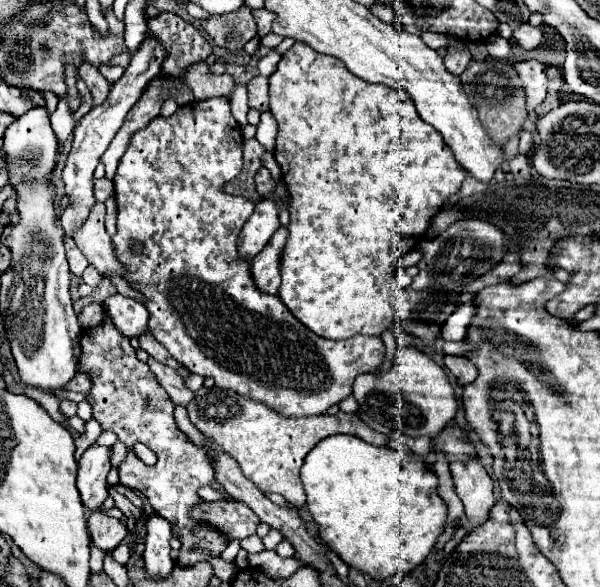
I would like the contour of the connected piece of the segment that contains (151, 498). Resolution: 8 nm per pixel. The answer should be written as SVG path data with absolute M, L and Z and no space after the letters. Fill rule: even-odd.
M108 316L100 326L82 332L80 346L82 354L78 370L84 370L92 378L92 388L86 400L94 408L94 418L104 430L116 432L118 440L128 446L128 458L120 466L120 484L146 496L154 512L158 512L172 524L172 534L182 542L176 560L180 568L218 558L228 544L228 536L224 536L216 526L208 524L206 520L192 518L192 512L206 502L198 496L198 488L212 486L216 482L214 466L210 464L206 452L194 446L184 436L184 432L178 430L172 416L174 402L158 384L148 364L136 358L128 336L120 336ZM146 398L150 400L148 406L144 404ZM136 442L142 442L156 452L158 462L154 466L146 466L140 458L136 458L136 454L132 452L132 446Z

